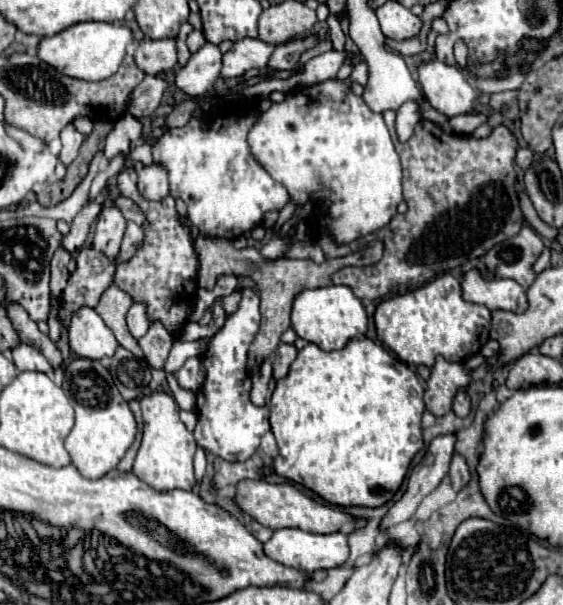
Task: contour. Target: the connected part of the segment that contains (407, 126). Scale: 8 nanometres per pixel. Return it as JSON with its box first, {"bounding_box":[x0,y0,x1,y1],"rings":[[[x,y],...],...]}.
{"bounding_box":[396,102,422,142],"rings":[[[404,102],[404,106],[398,108],[398,116],[396,116],[396,134],[398,134],[398,140],[400,142],[406,142],[416,124],[422,120],[422,114],[420,114],[420,102]]]}

